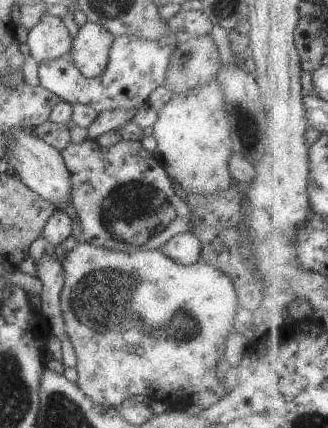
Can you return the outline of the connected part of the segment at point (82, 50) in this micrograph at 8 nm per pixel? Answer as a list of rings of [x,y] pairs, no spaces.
[[[88,21],[73,40],[70,60],[87,78],[100,77],[107,68],[115,37],[100,24]]]

